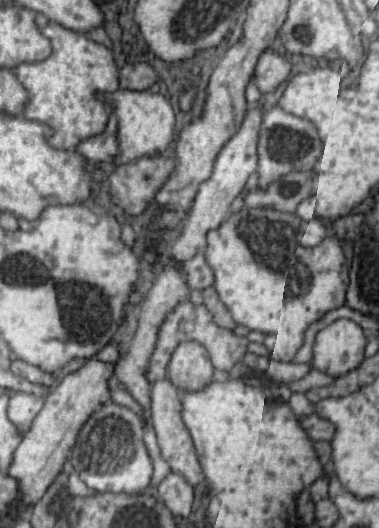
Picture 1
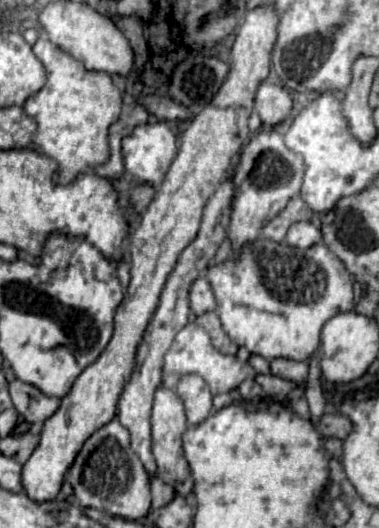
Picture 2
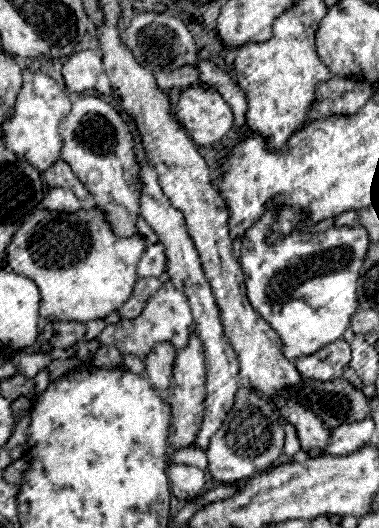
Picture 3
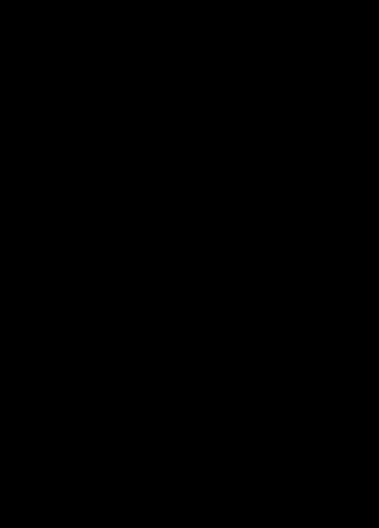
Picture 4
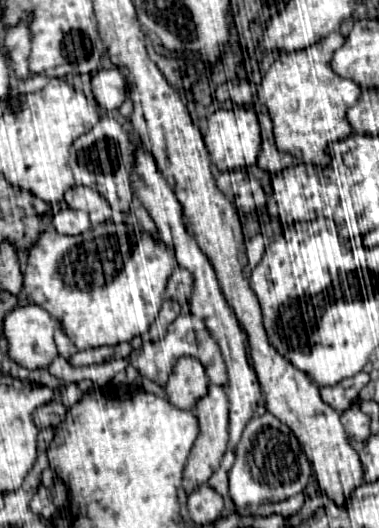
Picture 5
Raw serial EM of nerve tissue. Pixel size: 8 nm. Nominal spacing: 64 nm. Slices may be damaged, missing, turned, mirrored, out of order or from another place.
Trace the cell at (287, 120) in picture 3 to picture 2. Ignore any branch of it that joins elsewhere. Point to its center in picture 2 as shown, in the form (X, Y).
(73, 110)

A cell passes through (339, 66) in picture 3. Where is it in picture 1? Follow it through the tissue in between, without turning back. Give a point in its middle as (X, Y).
(8, 35)

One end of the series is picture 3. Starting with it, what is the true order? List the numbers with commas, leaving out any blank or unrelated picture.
3, 2, 5, 1

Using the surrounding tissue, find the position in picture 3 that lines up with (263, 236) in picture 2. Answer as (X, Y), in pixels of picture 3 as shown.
(96, 198)

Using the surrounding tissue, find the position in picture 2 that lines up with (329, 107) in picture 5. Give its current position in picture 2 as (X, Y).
(49, 116)

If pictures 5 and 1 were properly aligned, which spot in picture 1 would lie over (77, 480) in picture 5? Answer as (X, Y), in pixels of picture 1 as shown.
(297, 492)

